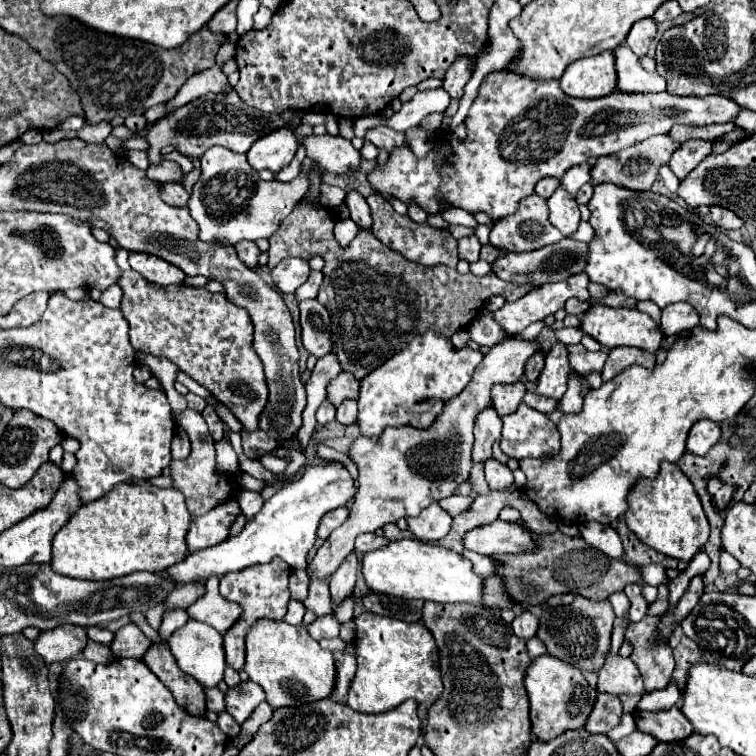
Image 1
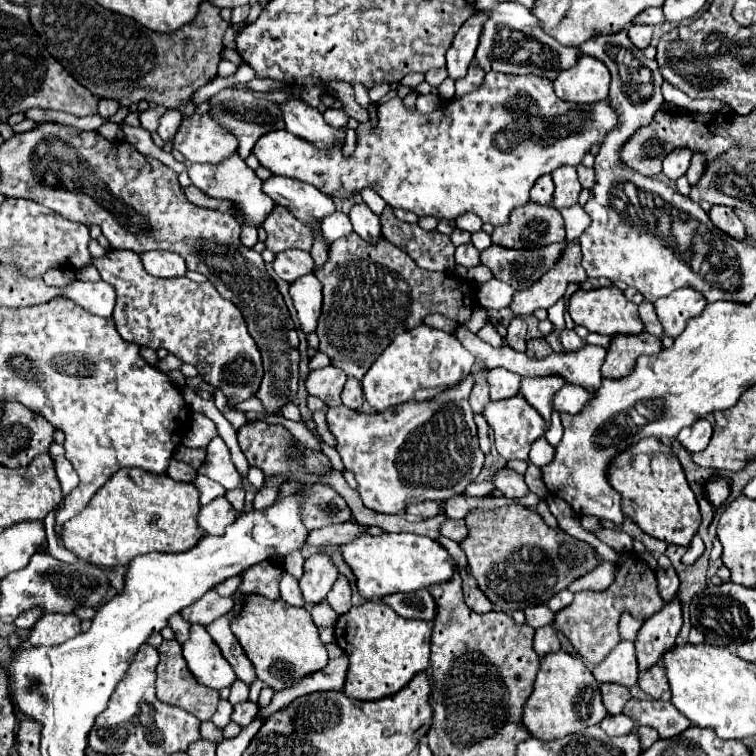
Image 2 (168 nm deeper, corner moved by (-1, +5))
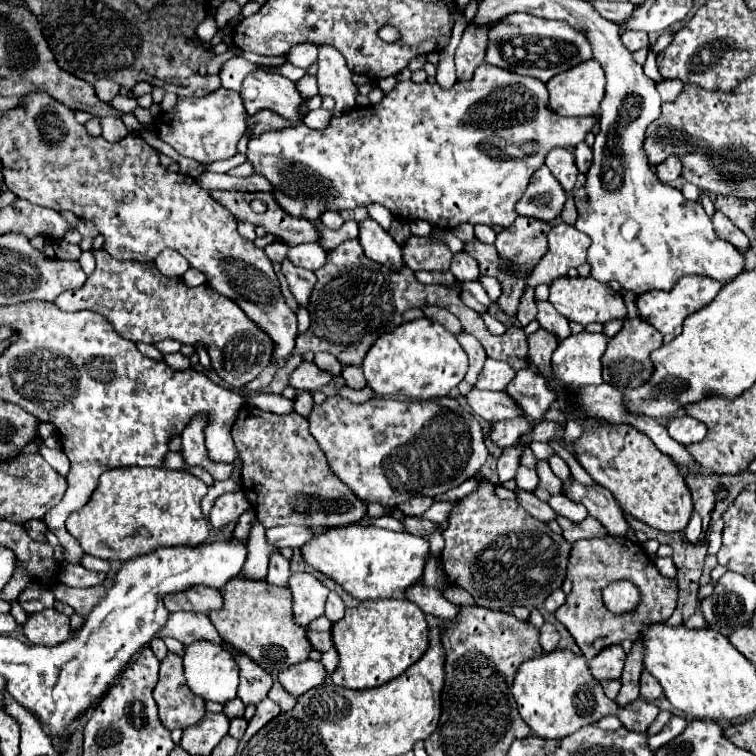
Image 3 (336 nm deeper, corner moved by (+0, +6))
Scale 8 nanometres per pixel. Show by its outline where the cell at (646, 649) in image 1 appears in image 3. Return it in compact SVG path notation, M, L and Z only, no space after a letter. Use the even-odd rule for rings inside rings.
M642 672L642 678L640 678L640 696L646 698L646 700L650 700L650 702L662 696L660 682L656 682L656 678L652 674Z

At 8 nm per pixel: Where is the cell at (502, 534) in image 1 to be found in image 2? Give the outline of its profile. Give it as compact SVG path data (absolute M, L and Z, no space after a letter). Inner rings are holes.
M447 519L447 521L439 527L439 533L441 533L443 537L453 539L453 541L461 541L461 539L465 539L465 535L467 535L467 527L465 527L463 519L459 519L459 521Z

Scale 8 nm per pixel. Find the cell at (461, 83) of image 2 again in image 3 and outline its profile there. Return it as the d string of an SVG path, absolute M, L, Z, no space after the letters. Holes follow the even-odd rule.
M468 26L462 34L460 46L456 48L456 72L458 80L470 80L474 76L474 70L484 62L486 54L486 40L488 40L488 28L490 26Z

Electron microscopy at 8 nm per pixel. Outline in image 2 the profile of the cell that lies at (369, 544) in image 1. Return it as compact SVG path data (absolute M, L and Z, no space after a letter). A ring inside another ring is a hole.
M347 521L347 523L341 523L341 525L329 525L329 527L309 531L305 543L313 545L313 547L343 545L343 543L349 543L349 539L355 539L357 535L361 535L363 531L365 531L363 525Z

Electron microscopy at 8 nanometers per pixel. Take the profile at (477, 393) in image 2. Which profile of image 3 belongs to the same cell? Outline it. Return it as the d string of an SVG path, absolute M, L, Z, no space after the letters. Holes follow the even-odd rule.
M464 334L464 338L458 338L458 340L460 340L462 348L466 350L466 354L468 354L468 358L470 358L470 368L468 368L468 374L466 374L464 380L466 380L470 386L476 386L478 376L480 376L480 370L482 370L482 366L484 366L484 362L486 362L488 356L486 356L482 344L480 344L476 338L472 338L470 334Z

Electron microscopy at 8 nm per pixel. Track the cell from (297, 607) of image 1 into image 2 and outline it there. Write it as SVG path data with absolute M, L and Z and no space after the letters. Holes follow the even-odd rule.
M283 571L283 575L281 575L279 589L281 589L281 599L287 601L289 605L295 605L295 607L303 607L305 605L303 597L301 597L301 591L299 591L297 579L293 575L289 575L287 571Z

